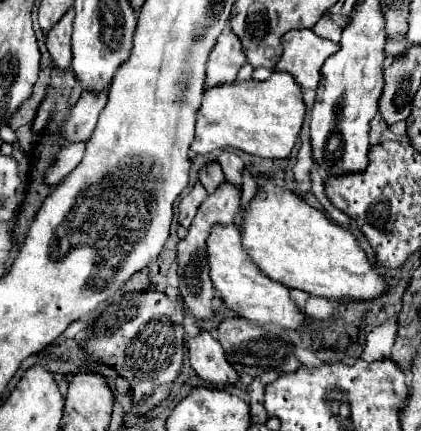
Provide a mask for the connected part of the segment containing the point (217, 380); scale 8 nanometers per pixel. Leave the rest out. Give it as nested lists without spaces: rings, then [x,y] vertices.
[[[201,331],[195,339],[189,339],[187,347],[191,367],[203,381],[215,387],[229,387],[239,381],[239,375],[229,365],[221,343],[207,331]]]

